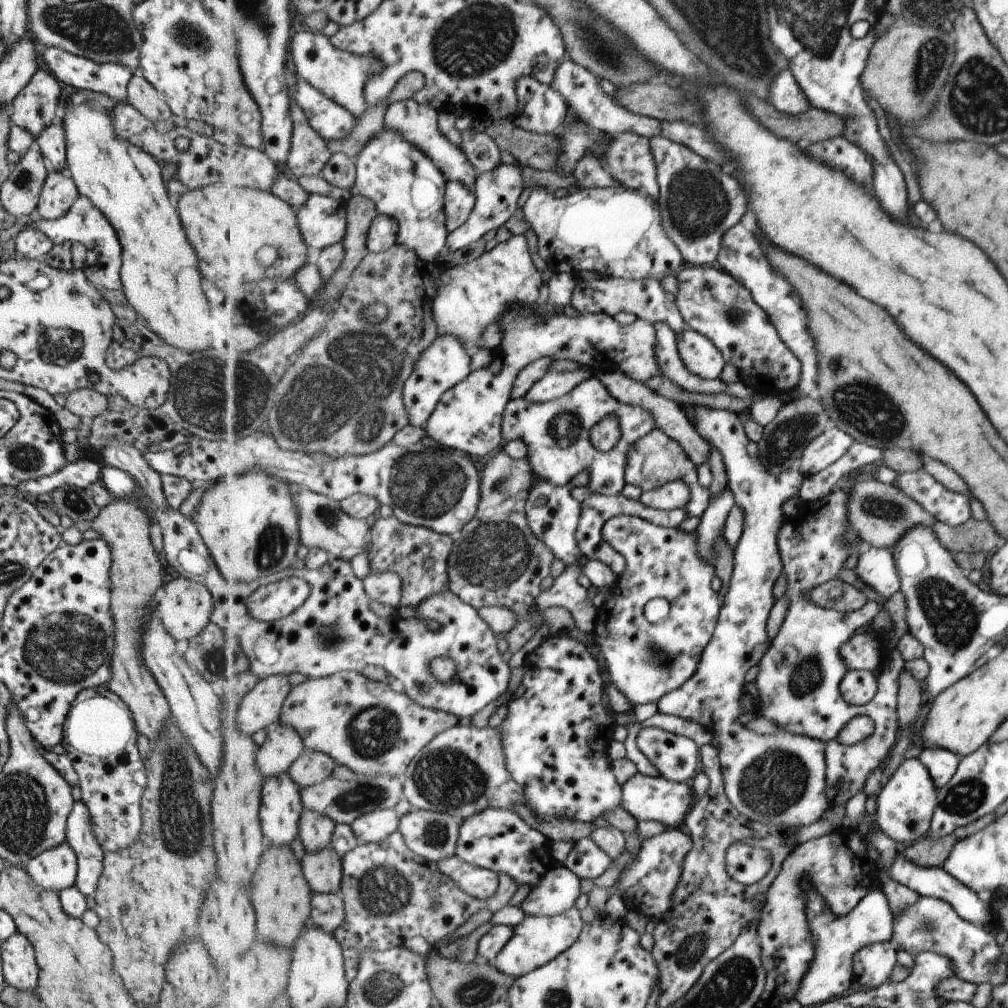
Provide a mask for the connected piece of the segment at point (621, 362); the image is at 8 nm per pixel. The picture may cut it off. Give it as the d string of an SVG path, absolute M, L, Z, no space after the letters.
M509 307L506 310L506 313L503 313L499 318L497 324L500 325L502 329L502 338L499 345L496 349L493 350L494 352L494 359L493 362L487 366L487 368L477 369L476 371L472 371L472 373L464 378L457 386L454 386L452 389L449 389L442 397L437 406L437 409L433 411L433 414L429 417L427 422L427 426L425 426L425 430L429 436L433 436L438 443L444 444L447 448L458 448L458 450L463 450L463 452L469 452L471 456L487 456L487 454L491 454L491 452L495 452L497 448L501 448L504 445L505 440L502 436L502 418L506 409L507 404L512 399L511 391L513 390L515 379L518 377L518 374L525 368L529 366L532 362L542 358L552 358L555 361L558 360L570 360L578 362L583 367L587 367L590 370L593 370L595 374L600 372L609 371L621 371L623 374L631 377L633 380L641 381L642 383L646 383L649 379L656 377L657 375L665 376L662 374L661 367L659 366L657 357L656 357L656 344L657 344L657 335L656 335L656 328L652 322L647 322L642 318L638 318L635 322L631 324L624 325L619 324L617 322L616 317L609 316L605 313L579 313L574 311L564 311L562 313L557 314L557 319L555 321L554 326L550 325L550 321L546 320L543 316L543 310L538 309L534 311L532 307Z

